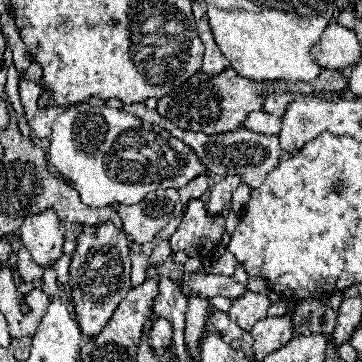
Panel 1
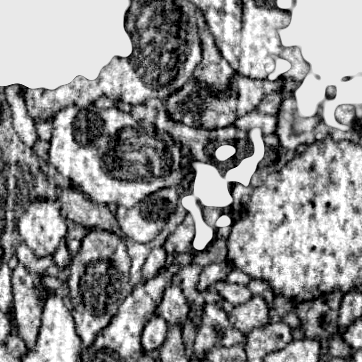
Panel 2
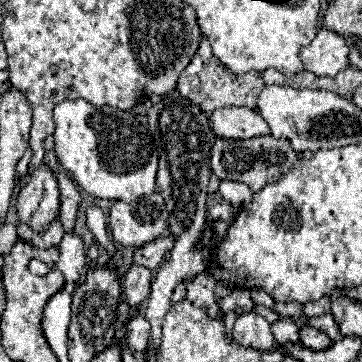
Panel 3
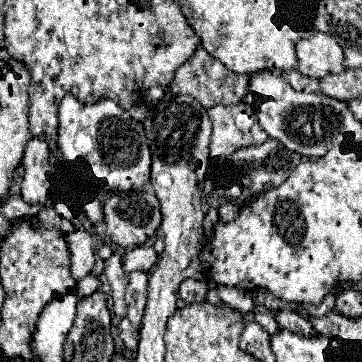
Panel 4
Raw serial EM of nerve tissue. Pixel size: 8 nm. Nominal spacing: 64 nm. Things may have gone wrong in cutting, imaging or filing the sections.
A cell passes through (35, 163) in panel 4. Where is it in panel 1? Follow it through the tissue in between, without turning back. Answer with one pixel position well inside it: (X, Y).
(43, 234)

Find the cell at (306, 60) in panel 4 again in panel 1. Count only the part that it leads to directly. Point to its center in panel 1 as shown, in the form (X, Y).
(339, 49)

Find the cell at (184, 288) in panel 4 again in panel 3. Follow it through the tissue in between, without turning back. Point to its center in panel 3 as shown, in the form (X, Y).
(200, 290)

